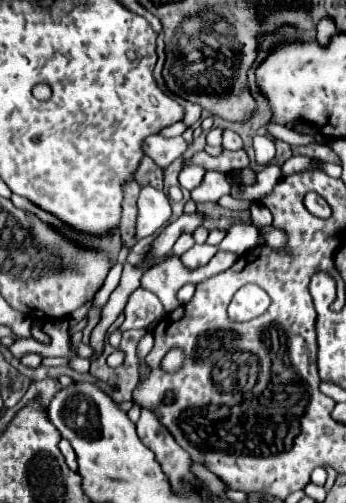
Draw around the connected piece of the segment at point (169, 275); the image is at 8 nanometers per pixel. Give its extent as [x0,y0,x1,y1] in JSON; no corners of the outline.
[142,251,238,313]

